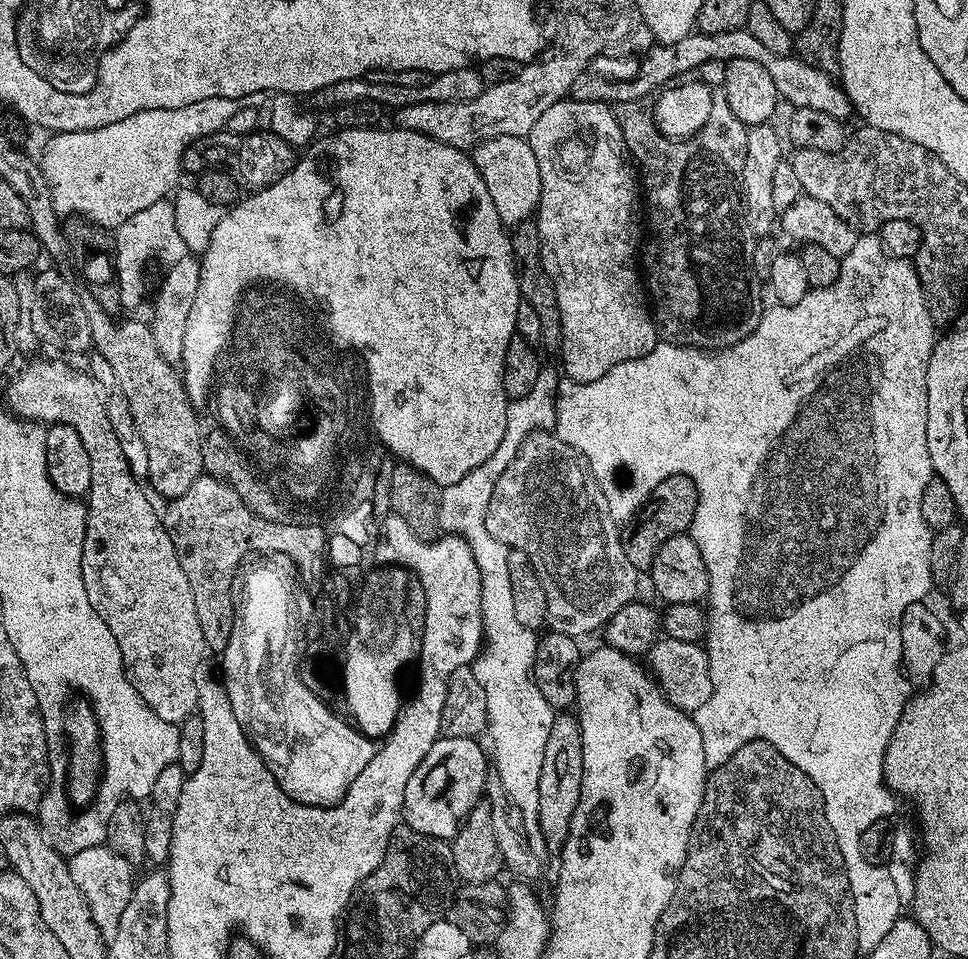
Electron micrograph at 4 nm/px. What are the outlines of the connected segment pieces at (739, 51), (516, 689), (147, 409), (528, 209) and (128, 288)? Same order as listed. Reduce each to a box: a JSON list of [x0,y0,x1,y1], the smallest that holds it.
[[574,28,853,122],[438,464,554,790],[84,296,204,501],[470,136,540,226],[114,199,189,309]]

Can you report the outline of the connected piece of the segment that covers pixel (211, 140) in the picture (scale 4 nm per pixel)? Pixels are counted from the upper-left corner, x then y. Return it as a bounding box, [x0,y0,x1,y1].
[199,130,298,190]

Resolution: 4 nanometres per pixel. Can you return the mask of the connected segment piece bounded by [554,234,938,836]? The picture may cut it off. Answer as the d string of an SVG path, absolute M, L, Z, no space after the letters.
M864 234L859 237L850 250L850 254L843 256L840 262L840 273L838 278L830 286L825 288L813 288L800 302L793 305L782 305L777 303L774 308L765 307L760 313L758 326L742 342L738 342L732 348L725 348L715 354L698 348L685 348L682 344L671 342L658 342L654 350L650 350L642 358L634 358L630 362L622 362L614 366L602 378L594 378L594 382L580 384L577 380L567 378L561 379L559 388L559 400L556 401L556 424L554 431L562 442L566 442L575 448L581 456L588 462L592 469L594 478L602 485L612 488L632 488L635 484L653 483L654 477L660 473L679 474L690 478L694 482L698 502L696 503L696 513L692 519L690 535L692 541L698 546L698 554L702 554L702 562L706 564L706 574L708 575L708 594L706 597L706 651L710 662L710 678L712 679L712 693L710 698L706 698L706 706L699 708L694 714L698 734L702 734L704 739L704 762L709 766L716 765L724 761L726 754L737 745L744 743L744 740L751 739L752 736L769 736L772 744L777 744L783 752L788 752L791 760L802 762L803 768L812 771L812 776L820 776L820 789L824 791L824 796L828 796L828 816L836 816L836 832L844 834L858 834L861 836L870 826L879 820L887 820L893 814L897 797L884 787L884 755L886 746L890 742L890 734L894 734L894 726L898 726L902 710L910 699L910 681L904 674L902 667L902 614L912 604L921 603L925 599L924 595L934 588L932 575L930 574L930 546L932 545L933 529L926 526L926 518L922 518L922 490L926 490L926 482L934 478L932 463L930 462L930 450L926 446L926 410L928 409L928 395L926 394L926 370L930 362L930 354L938 339L937 325L932 323L932 316L928 313L928 305L924 295L924 288L920 284L920 276L916 273L916 265L911 259L903 256L889 254L881 243L881 237L876 234Z

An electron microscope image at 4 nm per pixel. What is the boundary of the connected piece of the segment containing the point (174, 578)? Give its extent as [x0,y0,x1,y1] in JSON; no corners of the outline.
[80,422,202,720]

